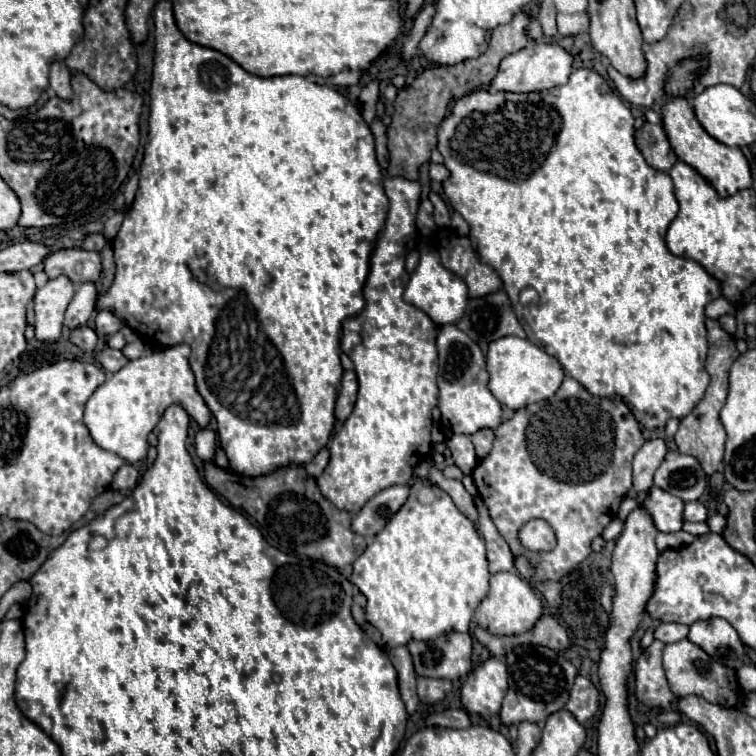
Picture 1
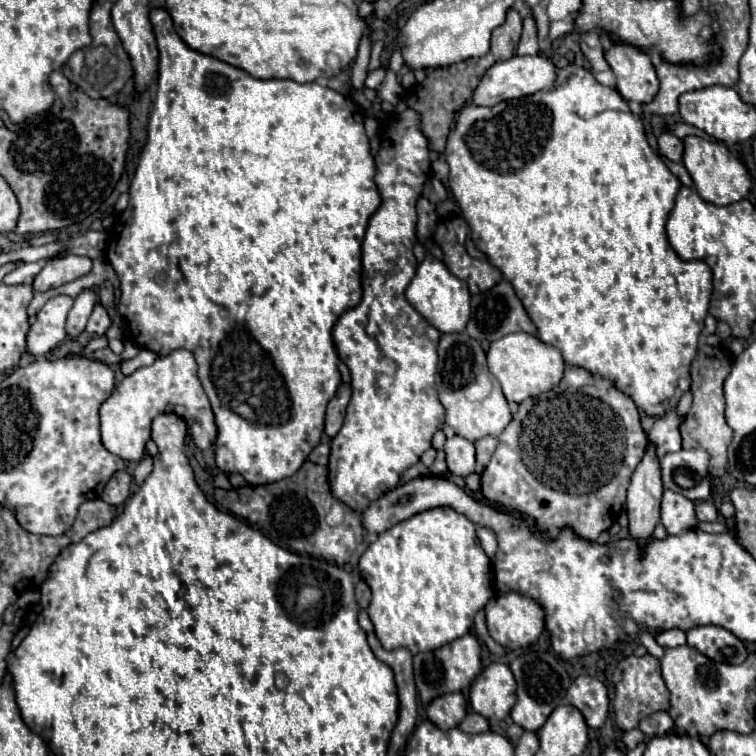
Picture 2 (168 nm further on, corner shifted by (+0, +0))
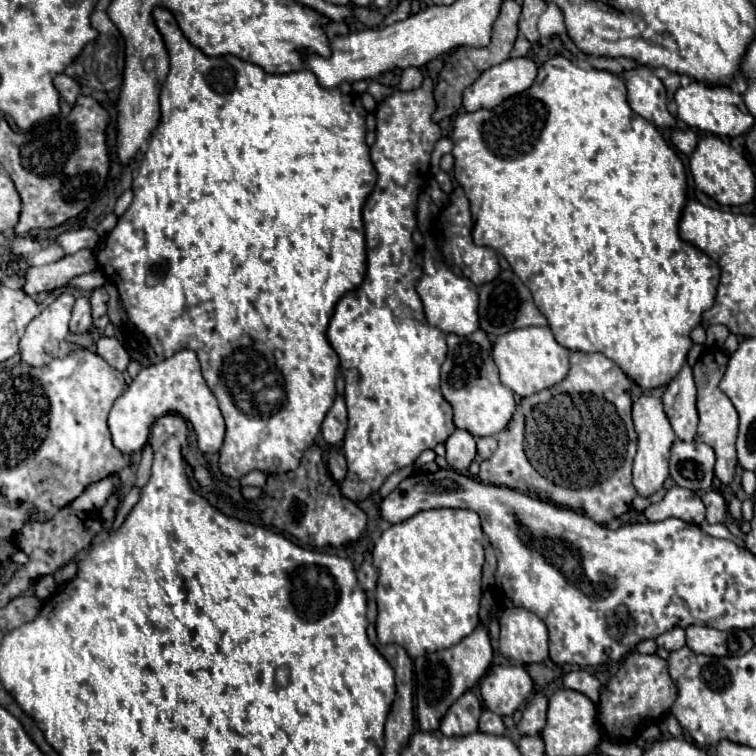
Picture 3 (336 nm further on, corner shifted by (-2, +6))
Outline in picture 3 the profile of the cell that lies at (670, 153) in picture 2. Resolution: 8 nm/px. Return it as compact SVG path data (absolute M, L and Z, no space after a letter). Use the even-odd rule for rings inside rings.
M673 130L671 142L677 146L679 152L691 154L697 146L697 134L693 130Z

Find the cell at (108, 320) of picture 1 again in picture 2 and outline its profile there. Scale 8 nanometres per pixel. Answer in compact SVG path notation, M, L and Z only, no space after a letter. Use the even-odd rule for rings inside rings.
M97 304L93 308L93 314L91 314L89 322L87 322L87 332L93 334L93 336L105 336L109 326L111 326L111 318L109 318L107 310L101 304Z

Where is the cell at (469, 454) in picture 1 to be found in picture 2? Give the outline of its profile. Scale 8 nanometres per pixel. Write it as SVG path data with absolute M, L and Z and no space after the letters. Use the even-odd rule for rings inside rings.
M453 436L445 442L445 454L447 454L447 468L453 476L469 476L475 472L475 446L473 442Z

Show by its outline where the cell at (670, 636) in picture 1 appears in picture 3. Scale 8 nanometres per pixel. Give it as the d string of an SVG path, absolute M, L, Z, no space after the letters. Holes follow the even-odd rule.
M673 628L673 630L657 636L655 642L657 642L659 648L665 648L665 650L669 650L669 652L679 650L679 648L685 646L685 630L683 630L683 628Z

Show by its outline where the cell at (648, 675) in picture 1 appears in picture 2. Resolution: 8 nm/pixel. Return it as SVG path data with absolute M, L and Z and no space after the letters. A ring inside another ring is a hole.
M645 654L641 658L637 656L627 656L623 658L615 672L613 672L613 682L617 684L617 692L615 692L615 720L617 720L617 726L621 730L633 730L637 728L639 720L653 714L653 712L659 712L659 710L665 710L669 712L669 706L671 706L671 700L669 700L669 690L661 678L661 664L659 664L659 658L651 656L651 654Z

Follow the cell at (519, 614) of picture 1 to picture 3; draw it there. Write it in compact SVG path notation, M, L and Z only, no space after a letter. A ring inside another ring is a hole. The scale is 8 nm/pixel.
M507 608L501 618L499 652L517 664L537 664L549 658L547 626L525 608Z

